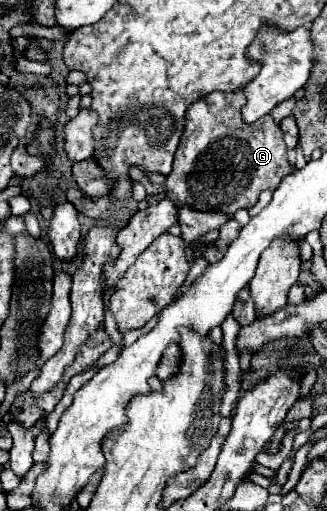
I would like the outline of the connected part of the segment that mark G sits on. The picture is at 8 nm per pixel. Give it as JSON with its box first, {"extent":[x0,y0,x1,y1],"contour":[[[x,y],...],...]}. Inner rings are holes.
{"extent":[165,91,293,215],"contour":[[[215,91],[195,101],[187,111],[187,125],[175,153],[173,169],[165,177],[165,195],[179,209],[183,205],[197,211],[233,215],[239,209],[251,209],[259,201],[259,193],[275,189],[285,175],[293,171],[287,161],[283,133],[267,115],[267,121],[243,125],[241,107],[243,91]]]}

